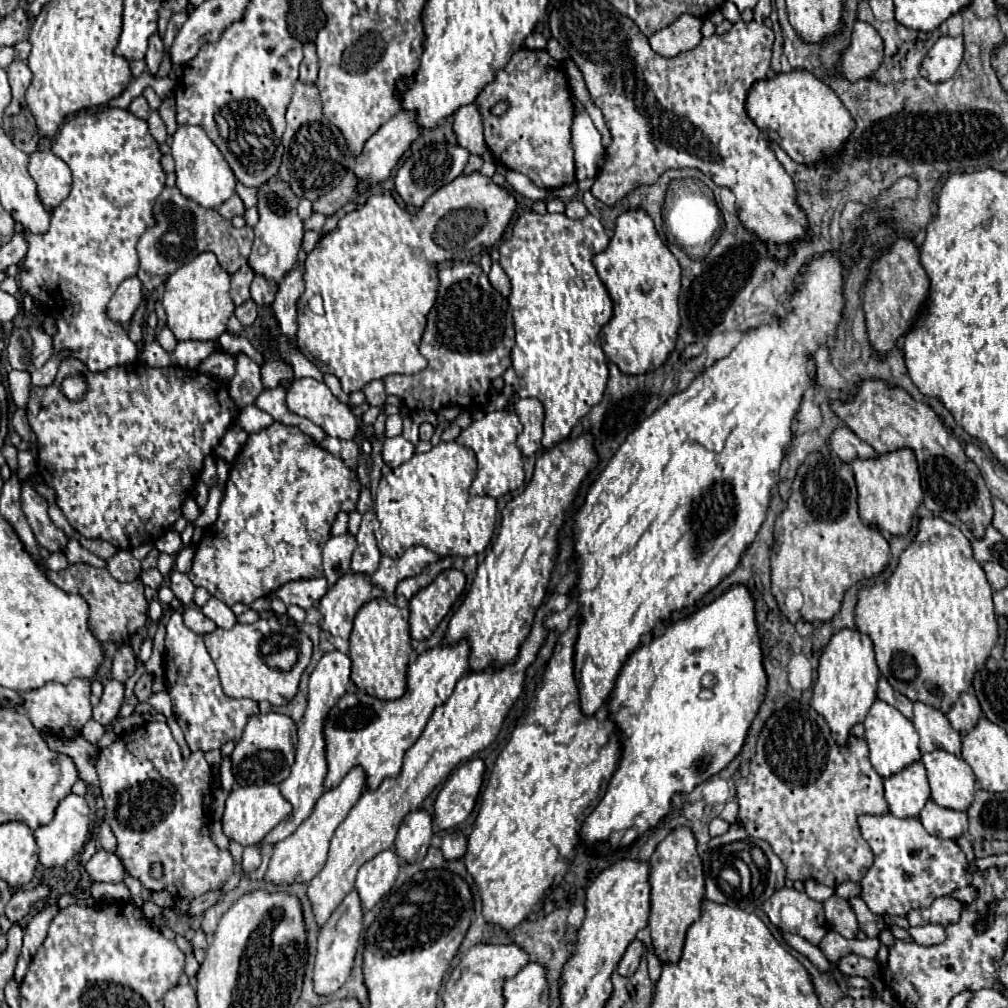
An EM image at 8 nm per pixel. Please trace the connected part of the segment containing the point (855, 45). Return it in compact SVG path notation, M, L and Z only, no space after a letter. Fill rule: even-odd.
M856 21L852 29L852 41L842 51L842 59L838 61L840 75L848 81L858 81L862 77L870 77L872 71L882 63L884 45L880 35L870 23Z

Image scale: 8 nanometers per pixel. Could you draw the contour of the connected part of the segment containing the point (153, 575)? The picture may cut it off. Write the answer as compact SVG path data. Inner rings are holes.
M146 569L140 573L140 581L152 589L158 589L162 585L162 577L160 577L160 571L158 569Z

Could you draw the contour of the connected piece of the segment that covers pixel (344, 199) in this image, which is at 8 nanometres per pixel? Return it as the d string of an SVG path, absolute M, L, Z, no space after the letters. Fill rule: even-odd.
M352 171L344 177L344 183L340 183L338 187L334 187L330 193L322 195L320 199L316 199L312 203L312 211L314 213L322 213L322 215L332 215L336 211L340 211L350 199L356 197L354 193L354 185L356 185L356 177L352 175Z

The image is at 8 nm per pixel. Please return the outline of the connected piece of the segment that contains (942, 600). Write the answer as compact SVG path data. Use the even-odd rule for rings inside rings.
M922 517L914 541L902 551L898 567L888 581L858 591L854 611L856 629L866 633L874 643L874 653L882 675L896 691L910 701L924 701L940 711L948 711L962 691L972 683L972 675L986 663L998 641L998 623L994 615L992 589L980 563L972 557L966 535L942 517Z

